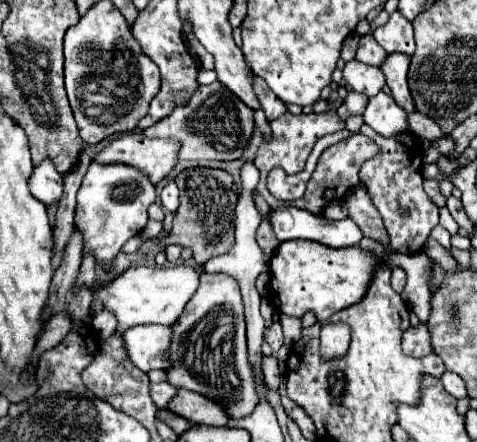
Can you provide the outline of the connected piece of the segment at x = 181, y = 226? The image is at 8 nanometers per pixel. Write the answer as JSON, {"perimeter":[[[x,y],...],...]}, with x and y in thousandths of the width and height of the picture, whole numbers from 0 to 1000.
{"perimeter":[[[407,378],[386,382],[369,400],[369,419],[377,423],[377,468],[365,486],[365,514],[356,532],[340,545],[308,541],[291,570],[310,575],[323,561],[352,554],[382,554],[407,568],[407,586],[415,600],[428,600],[440,581],[470,577],[491,554],[491,468],[499,459],[499,441],[486,432],[486,396],[461,382]]]}

